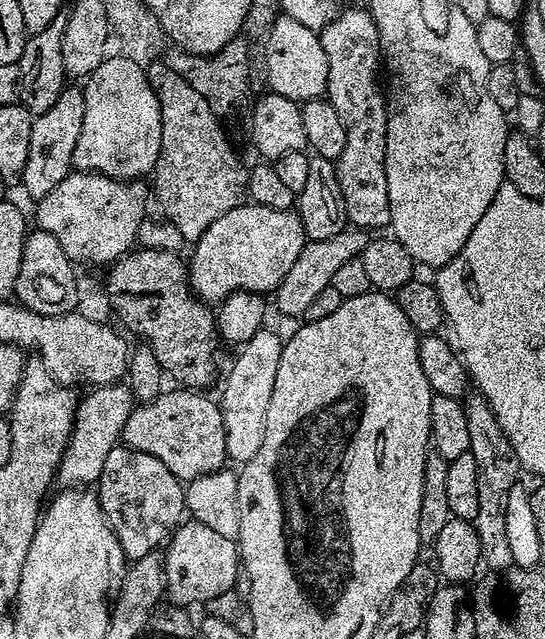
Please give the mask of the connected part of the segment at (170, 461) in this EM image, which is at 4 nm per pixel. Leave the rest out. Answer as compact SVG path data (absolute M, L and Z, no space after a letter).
M164 390L157 398L140 403L123 427L122 443L133 450L161 458L179 480L190 482L228 463L223 409L199 390Z

